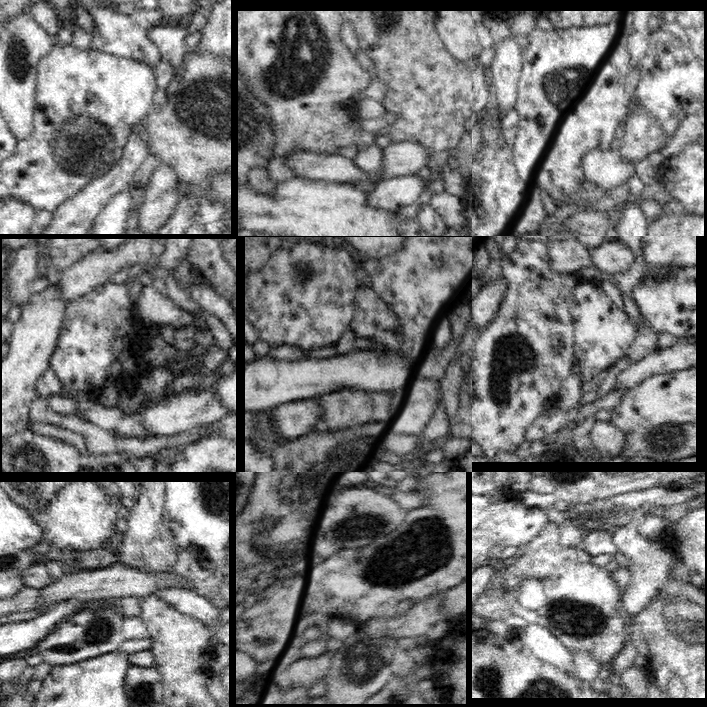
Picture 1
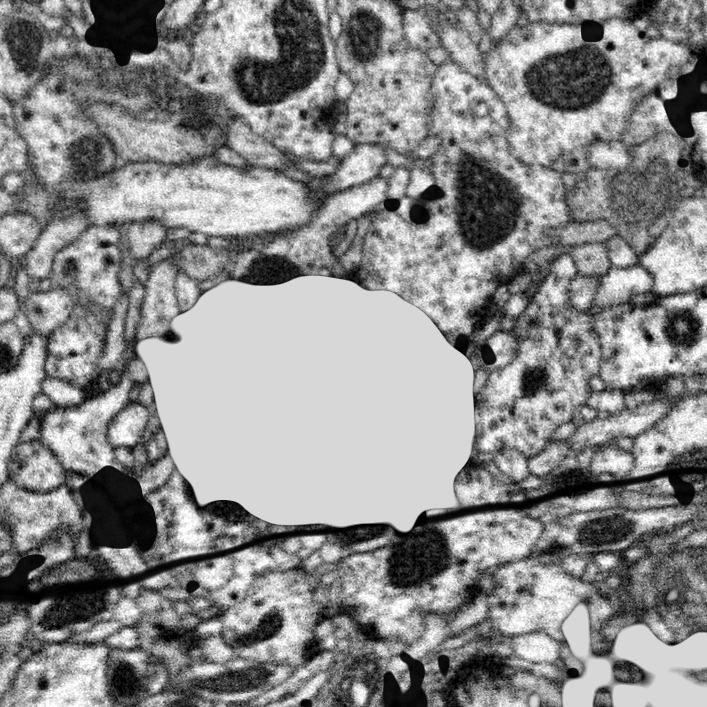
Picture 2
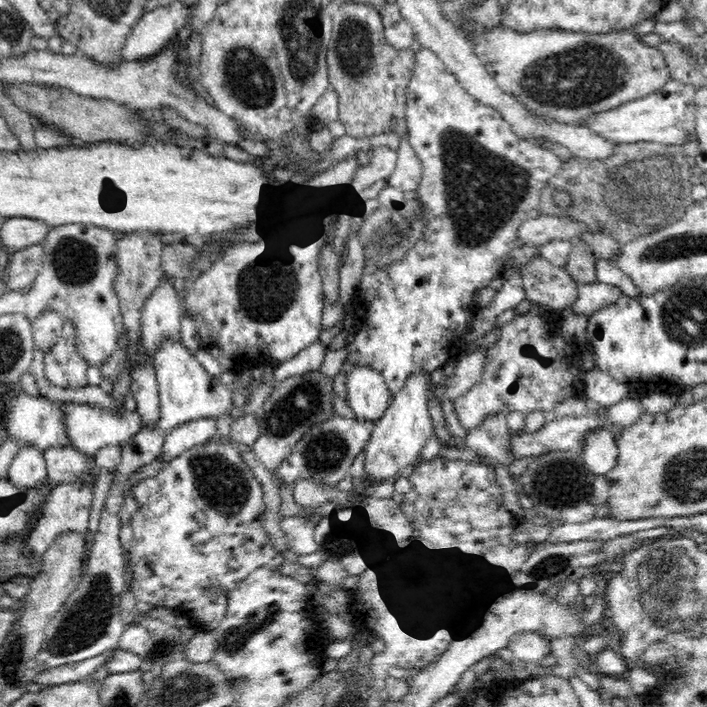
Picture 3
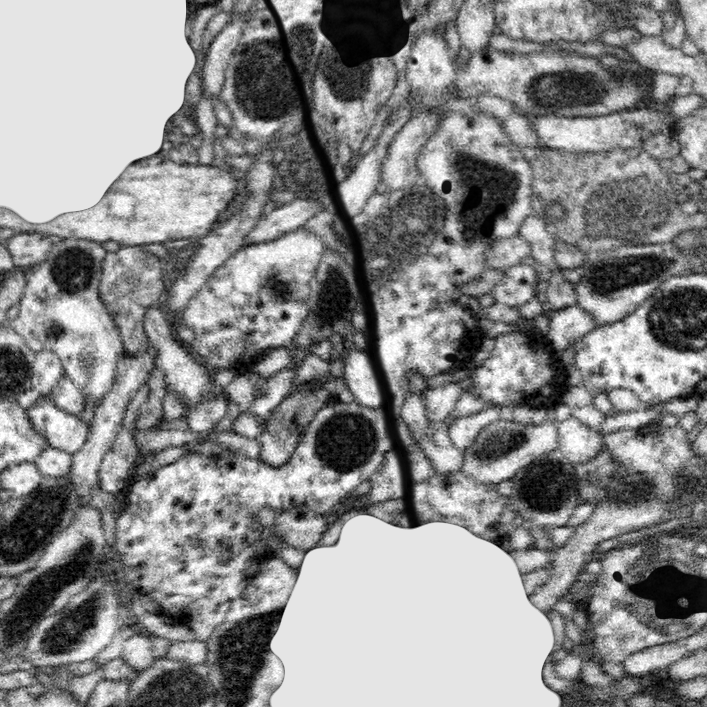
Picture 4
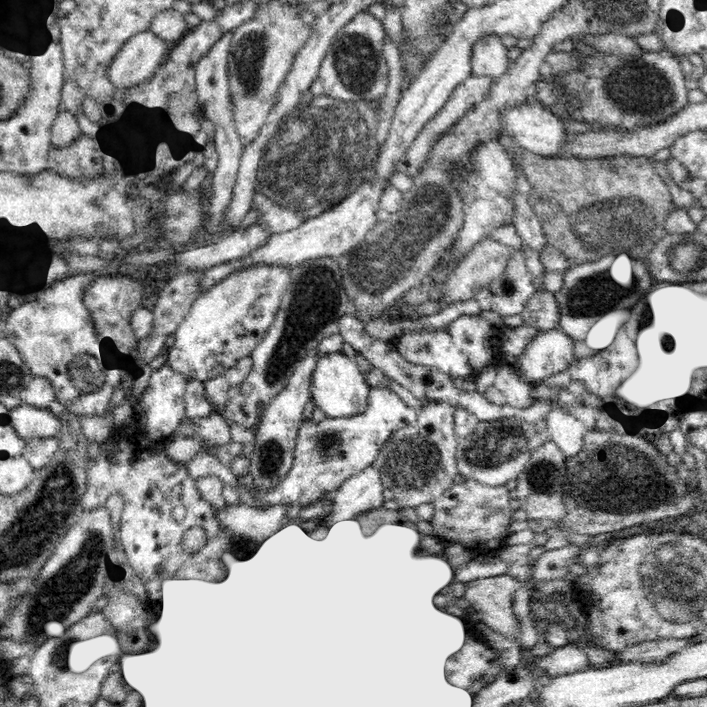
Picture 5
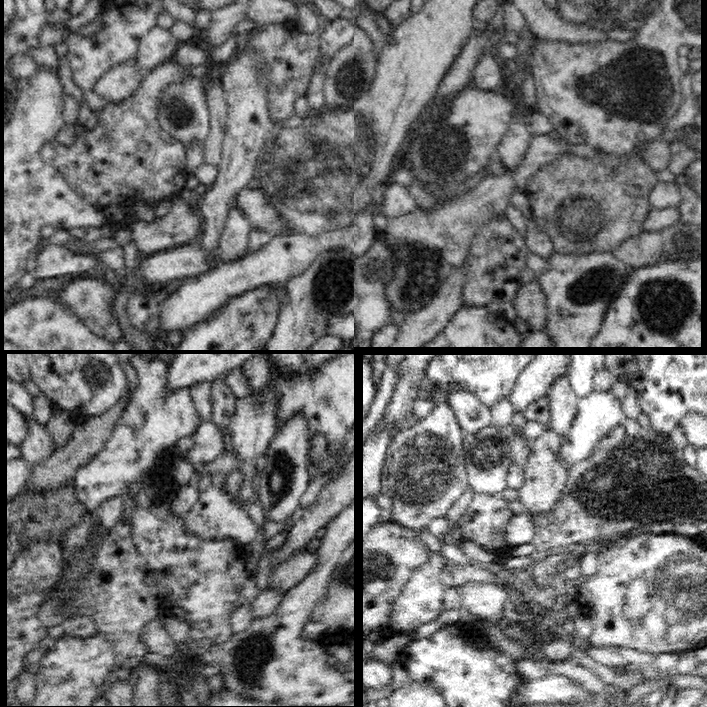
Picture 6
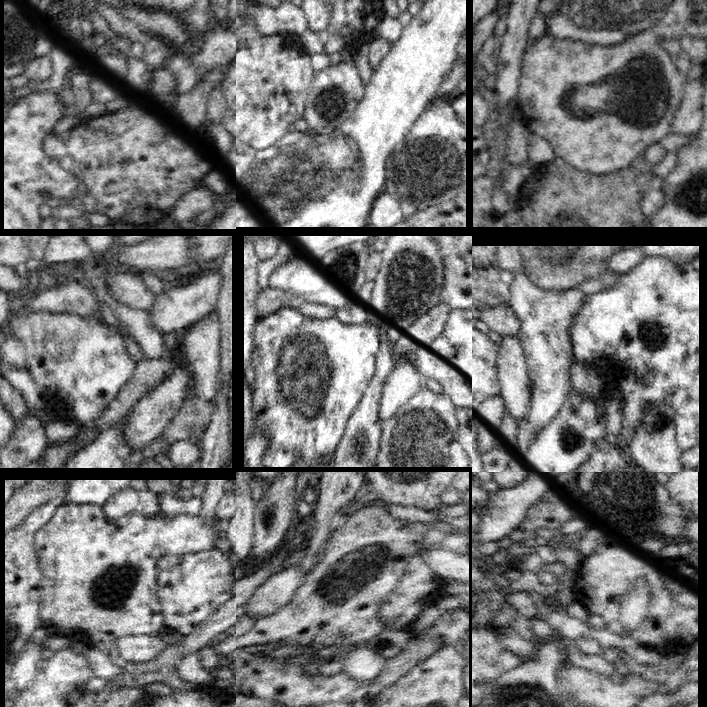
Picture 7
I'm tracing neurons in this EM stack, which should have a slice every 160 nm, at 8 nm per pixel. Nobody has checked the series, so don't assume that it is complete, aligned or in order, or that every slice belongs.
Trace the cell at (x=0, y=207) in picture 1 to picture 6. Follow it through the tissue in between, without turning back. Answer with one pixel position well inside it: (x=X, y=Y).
(x=56, y=260)

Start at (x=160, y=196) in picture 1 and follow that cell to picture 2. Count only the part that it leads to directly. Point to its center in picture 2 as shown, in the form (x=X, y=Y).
(x=143, y=237)

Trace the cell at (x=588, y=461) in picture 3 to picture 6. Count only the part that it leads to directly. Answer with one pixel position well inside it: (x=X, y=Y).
(x=563, y=401)

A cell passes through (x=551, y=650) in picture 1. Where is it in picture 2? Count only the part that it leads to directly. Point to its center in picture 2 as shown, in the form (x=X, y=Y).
(x=538, y=649)

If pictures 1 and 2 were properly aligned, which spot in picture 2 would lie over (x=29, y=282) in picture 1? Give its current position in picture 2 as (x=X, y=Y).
(x=25, y=282)

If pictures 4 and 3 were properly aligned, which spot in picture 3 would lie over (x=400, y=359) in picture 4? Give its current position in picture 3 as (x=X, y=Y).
(x=414, y=350)

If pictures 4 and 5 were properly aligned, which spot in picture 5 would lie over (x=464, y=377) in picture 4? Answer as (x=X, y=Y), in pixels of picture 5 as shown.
(x=472, y=377)

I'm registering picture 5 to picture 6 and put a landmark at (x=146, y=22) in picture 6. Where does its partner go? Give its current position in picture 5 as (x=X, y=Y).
(x=147, y=18)

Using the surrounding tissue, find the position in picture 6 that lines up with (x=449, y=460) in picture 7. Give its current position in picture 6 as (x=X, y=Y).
(x=446, y=491)

